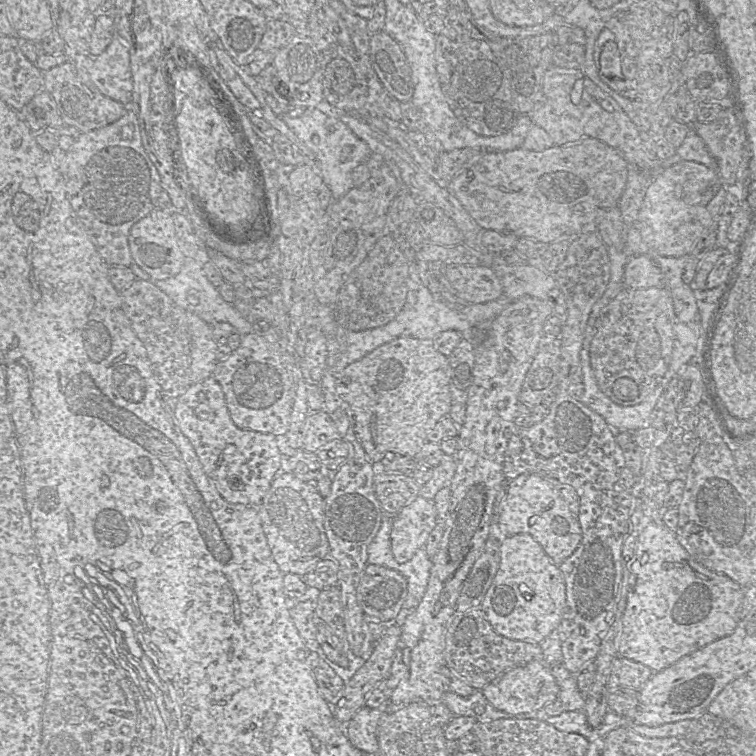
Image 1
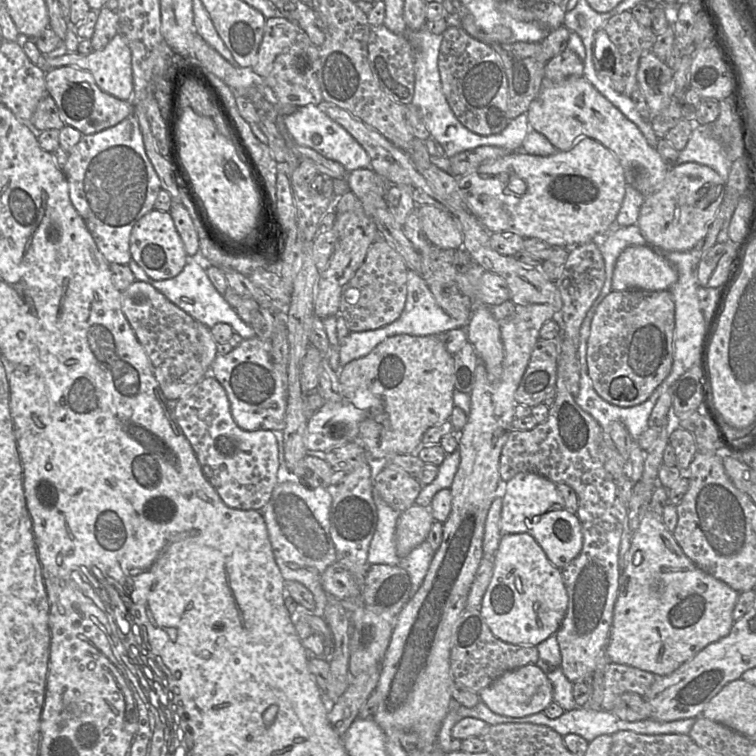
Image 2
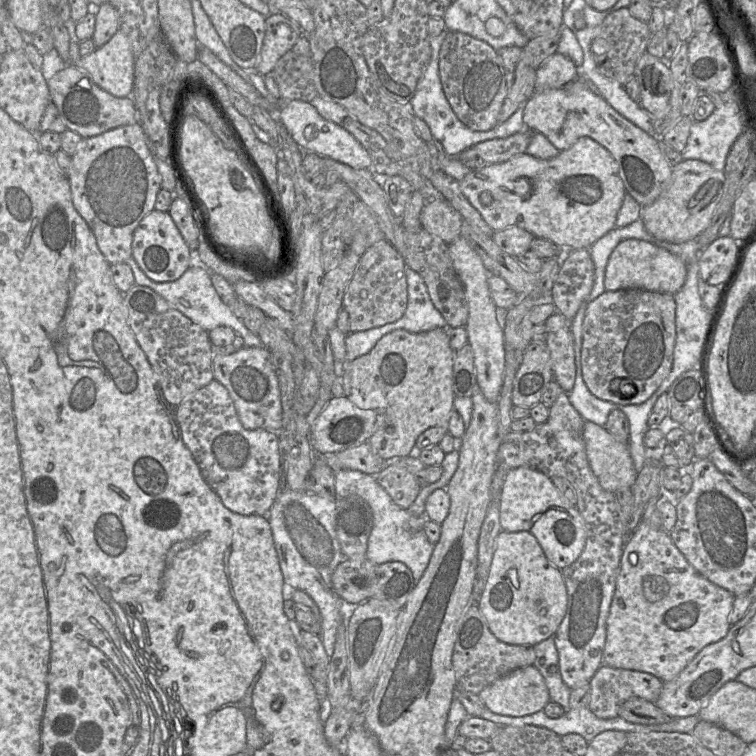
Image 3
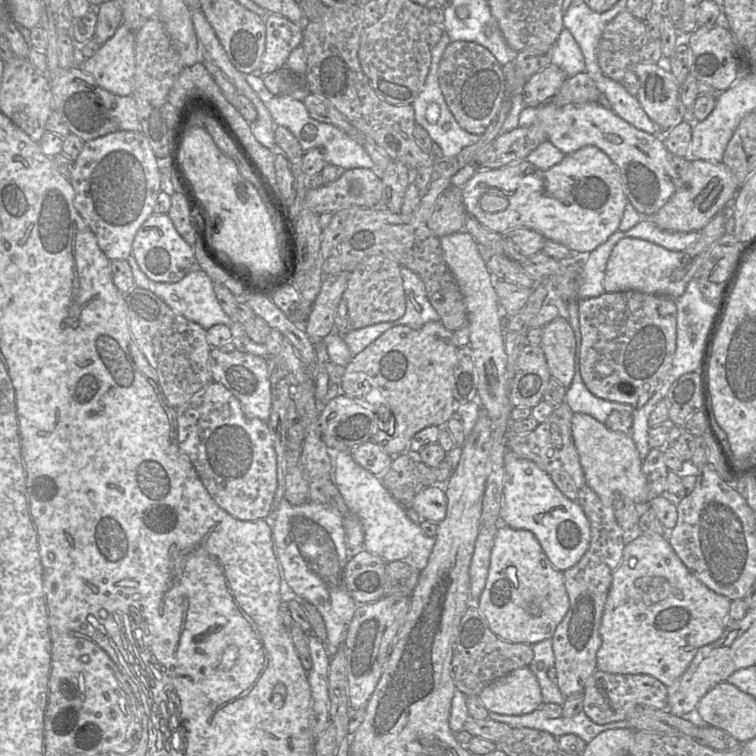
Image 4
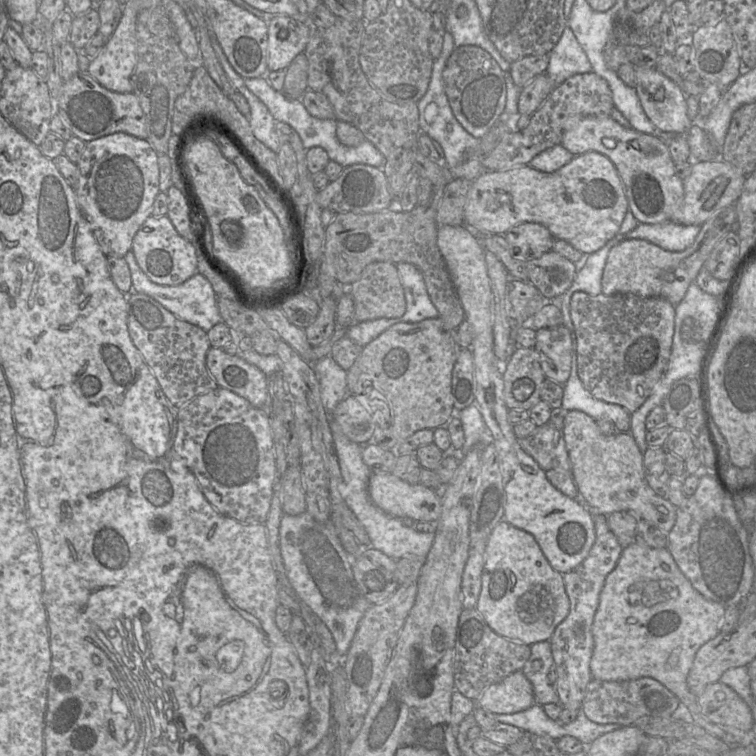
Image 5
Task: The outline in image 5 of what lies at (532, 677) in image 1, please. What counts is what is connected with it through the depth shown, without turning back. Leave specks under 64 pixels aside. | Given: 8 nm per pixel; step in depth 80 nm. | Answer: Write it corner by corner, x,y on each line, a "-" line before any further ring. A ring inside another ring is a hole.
521,670
493,683
477,699
478,706
497,714
520,712
534,703
532,684

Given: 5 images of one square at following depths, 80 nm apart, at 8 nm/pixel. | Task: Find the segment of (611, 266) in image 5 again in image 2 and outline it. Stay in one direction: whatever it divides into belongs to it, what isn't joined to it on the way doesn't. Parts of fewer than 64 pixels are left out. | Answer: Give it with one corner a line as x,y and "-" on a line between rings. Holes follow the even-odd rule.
629,246
616,261
612,289
670,290
677,279
675,267
650,246

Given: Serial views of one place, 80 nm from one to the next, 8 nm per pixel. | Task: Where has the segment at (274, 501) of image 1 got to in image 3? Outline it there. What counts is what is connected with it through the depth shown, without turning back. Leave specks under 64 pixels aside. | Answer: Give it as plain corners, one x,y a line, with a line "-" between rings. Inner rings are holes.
283,488
266,516
283,580
294,589
306,592
318,606
321,616
321,633
324,649
330,658
333,654
338,626
345,620
343,600
332,588
335,568
345,557
336,535
336,498
315,493

